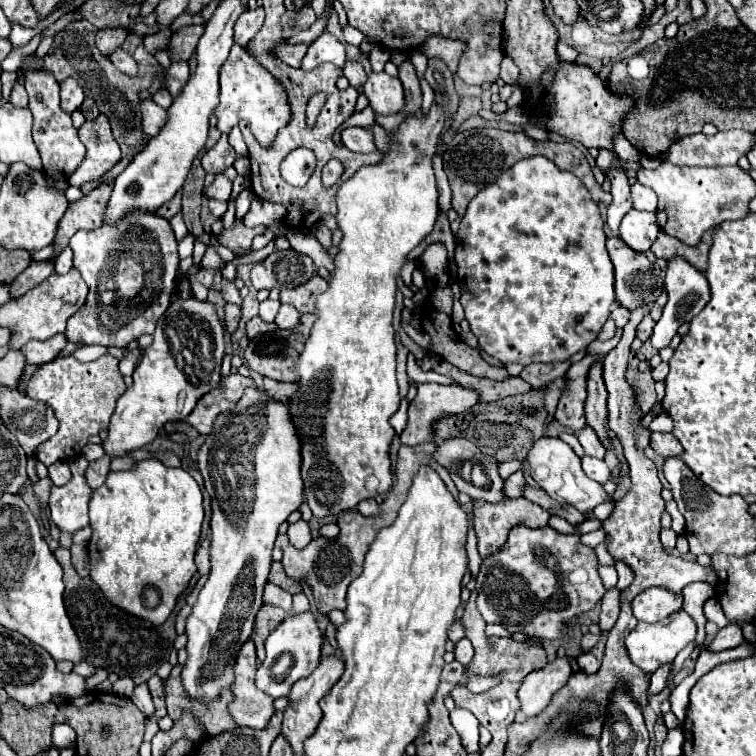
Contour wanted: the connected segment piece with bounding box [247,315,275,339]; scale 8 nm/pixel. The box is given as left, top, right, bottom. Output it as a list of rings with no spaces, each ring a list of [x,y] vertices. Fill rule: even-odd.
[[[259,315],[253,317],[251,321],[247,321],[247,337],[249,337],[249,339],[253,339],[253,337],[259,335],[259,333],[273,331],[273,329],[275,329],[275,323],[267,323],[267,321],[263,321]]]

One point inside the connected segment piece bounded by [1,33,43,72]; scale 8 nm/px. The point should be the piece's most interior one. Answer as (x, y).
(12, 63)

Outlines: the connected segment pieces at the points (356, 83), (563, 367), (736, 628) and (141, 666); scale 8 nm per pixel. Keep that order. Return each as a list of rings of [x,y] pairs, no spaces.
[[[347,61],[345,67],[343,67],[343,75],[349,79],[349,83],[351,83],[355,89],[359,89],[359,87],[363,85],[361,81],[367,79],[365,69],[363,69],[363,65],[361,65],[359,61]]]
[[[561,361],[561,363],[535,363],[529,365],[521,371],[521,379],[527,381],[533,389],[541,389],[545,385],[549,385],[551,381],[563,377],[569,369],[569,361]]]
[[[731,621],[727,627],[719,629],[719,633],[715,635],[715,639],[711,641],[711,645],[707,647],[709,651],[723,651],[723,649],[735,649],[743,643],[743,629],[739,621]]]
[[[59,547],[55,551],[55,557],[65,571],[65,585],[67,585],[65,607],[73,623],[73,629],[77,631],[77,637],[81,641],[83,659],[93,667],[103,667],[109,673],[115,673],[119,677],[131,677],[135,685],[155,675],[157,667],[169,659],[169,651],[173,649],[173,641],[177,637],[175,635],[177,609],[169,615],[169,619],[163,625],[153,625],[149,621],[143,621],[115,607],[111,601],[107,601],[103,591],[91,579],[79,577],[75,567],[71,565],[69,549]]]

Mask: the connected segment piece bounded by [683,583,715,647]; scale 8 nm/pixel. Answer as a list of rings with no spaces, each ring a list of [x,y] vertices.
[[[695,583],[695,585],[687,585],[687,589],[683,589],[683,611],[687,611],[695,623],[697,623],[697,647],[703,645],[705,641],[705,615],[703,615],[703,605],[705,601],[709,601],[715,595],[715,587],[709,583]]]

